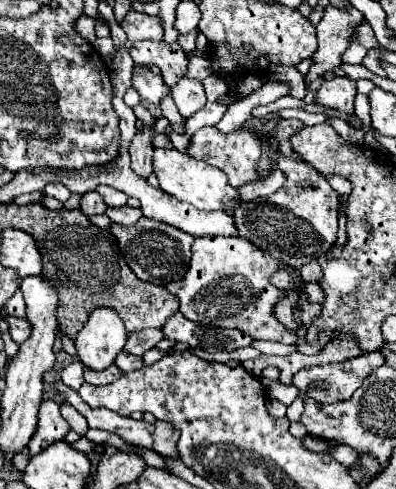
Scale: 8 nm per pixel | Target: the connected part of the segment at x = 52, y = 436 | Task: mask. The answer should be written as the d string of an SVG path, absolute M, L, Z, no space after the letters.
M42 401L40 407L40 423L38 423L38 431L34 433L34 437L28 443L28 453L30 455L38 455L40 451L44 451L50 443L56 441L64 441L64 437L70 431L68 421L60 415L60 407L54 401Z

